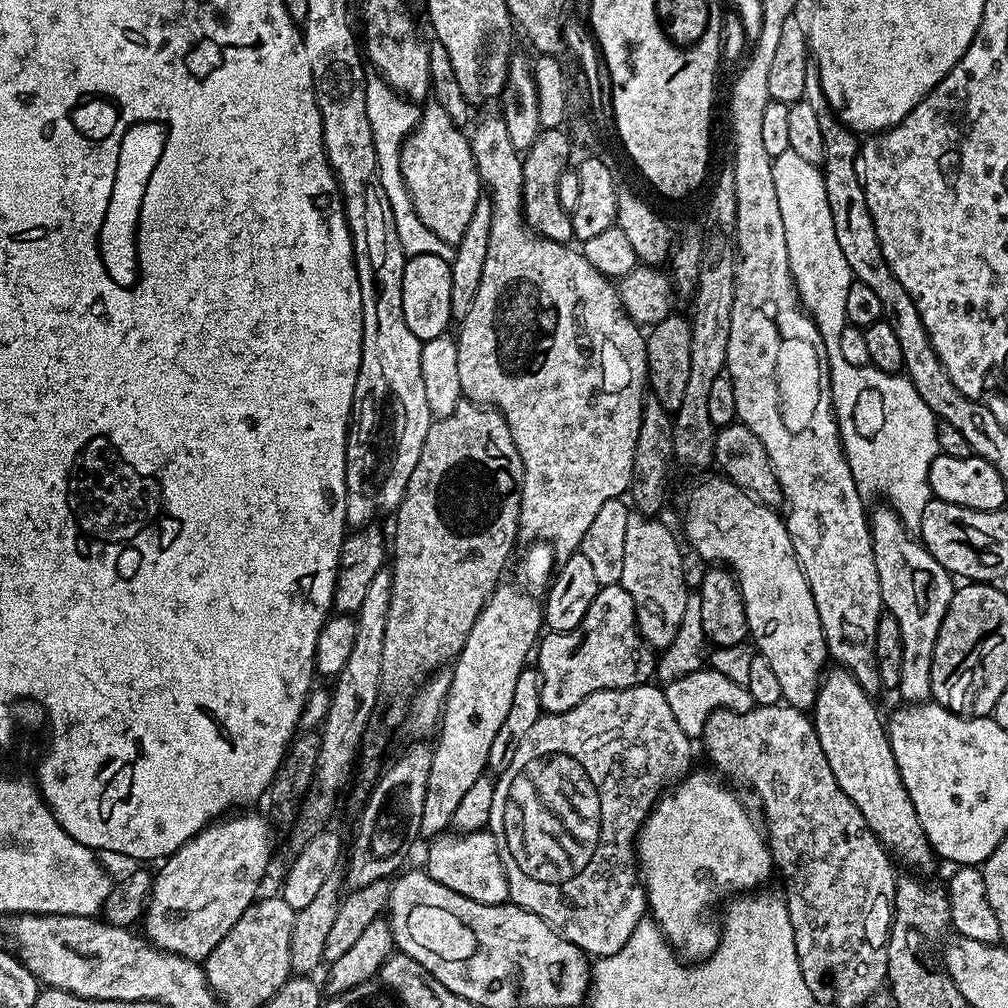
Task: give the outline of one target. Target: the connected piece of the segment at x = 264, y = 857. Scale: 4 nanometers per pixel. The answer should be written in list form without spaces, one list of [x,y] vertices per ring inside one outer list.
[[[252,810],[229,815],[203,828],[197,836],[187,840],[159,865],[160,873],[155,873],[148,911],[144,913],[142,921],[143,935],[153,947],[160,948],[163,952],[173,952],[185,956],[187,960],[203,962],[210,950],[214,950],[214,946],[218,946],[218,942],[230,934],[230,926],[234,926],[234,922],[238,922],[238,918],[242,918],[245,910],[257,899],[259,892],[256,891],[272,860],[272,840],[274,841],[274,833],[271,824],[263,815],[255,816]]]

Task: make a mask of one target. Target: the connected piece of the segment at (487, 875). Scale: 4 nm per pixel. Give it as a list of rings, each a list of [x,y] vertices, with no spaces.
[[[491,831],[444,834],[433,839],[428,848],[426,871],[434,882],[450,886],[458,894],[483,904],[502,904],[508,900],[508,883],[502,858],[498,854],[498,842]]]

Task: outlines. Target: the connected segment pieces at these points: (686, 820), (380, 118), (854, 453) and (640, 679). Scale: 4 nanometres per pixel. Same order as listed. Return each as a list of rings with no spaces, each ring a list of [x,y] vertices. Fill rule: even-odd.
[[[693,771],[687,778],[679,781],[667,794],[661,795],[660,799],[656,801],[656,807],[653,808],[648,819],[645,820],[644,825],[640,827],[640,835],[635,843],[636,855],[638,857],[638,868],[642,873],[642,883],[644,891],[648,897],[647,911],[650,913],[651,919],[656,921],[657,926],[661,932],[664,933],[664,937],[668,940],[668,943],[672,945],[673,949],[685,961],[699,962],[707,960],[708,955],[718,946],[720,941],[720,930],[722,927],[721,921],[718,919],[718,912],[715,912],[712,907],[719,902],[720,896],[716,892],[732,892],[728,894],[748,894],[753,890],[759,889],[760,884],[768,875],[773,875],[774,865],[772,863],[772,849],[769,841],[766,839],[766,832],[763,827],[758,823],[754,817],[748,813],[748,808],[731,792],[731,787],[725,786],[723,783],[711,784],[708,781],[708,776],[704,772]]]
[[[378,74],[369,75],[367,81],[366,114],[370,118],[370,130],[374,134],[378,174],[382,182],[382,190],[386,190],[386,198],[390,198],[390,210],[394,214],[394,230],[398,230],[398,242],[402,242],[405,257],[417,256],[418,254],[451,257],[454,252],[453,245],[442,242],[442,238],[438,238],[433,232],[426,230],[426,226],[422,226],[422,218],[418,218],[418,214],[414,210],[414,202],[406,190],[406,182],[402,174],[400,148],[416,126],[412,120],[412,111],[417,108],[417,105],[395,92]]]
[[[788,151],[778,154],[772,162],[774,170],[774,190],[778,190],[778,207],[782,209],[782,226],[786,230],[786,254],[790,258],[790,274],[796,284],[796,294],[804,305],[805,312],[811,316],[822,334],[822,342],[828,355],[828,369],[832,383],[832,411],[836,413],[836,425],[840,427],[840,441],[844,447],[844,457],[848,459],[854,482],[861,496],[885,496],[887,507],[893,508],[900,516],[905,528],[919,529],[922,522],[922,510],[926,510],[928,501],[933,499],[928,475],[934,458],[940,452],[938,434],[936,433],[936,415],[918,398],[918,390],[909,382],[907,376],[895,372],[883,372],[881,368],[850,366],[842,358],[838,338],[842,327],[841,321],[824,320],[824,300],[839,301],[842,296],[840,276],[852,276],[850,266],[846,266],[846,257],[838,246],[834,234],[834,218],[830,218],[830,206],[826,203],[826,186],[824,173],[819,167],[806,162],[798,154]]]
[[[605,584],[598,590],[598,594],[594,594],[594,602],[590,602],[590,610],[586,610],[586,618],[582,618],[577,628],[569,632],[548,632],[539,641],[534,652],[534,667],[540,674],[541,709],[545,713],[565,712],[595,692],[647,684],[653,679],[657,659],[657,653],[640,636],[634,598],[630,598],[630,594],[620,584]]]

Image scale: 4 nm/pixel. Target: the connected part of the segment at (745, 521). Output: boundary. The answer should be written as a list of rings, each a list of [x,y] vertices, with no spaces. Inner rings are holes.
[[[720,474],[715,475],[698,481],[689,490],[688,501],[684,504],[683,539],[686,544],[688,539],[689,546],[702,559],[727,565],[736,577],[736,585],[742,594],[751,643],[759,656],[770,662],[770,667],[782,685],[783,703],[801,710],[811,709],[816,703],[820,681],[830,657],[826,638],[822,634],[822,622],[818,622],[818,606],[814,606],[814,594],[810,594],[806,574],[794,554],[788,527],[785,526],[781,513],[776,513],[775,507],[761,504],[755,496],[743,492],[734,481]]]

